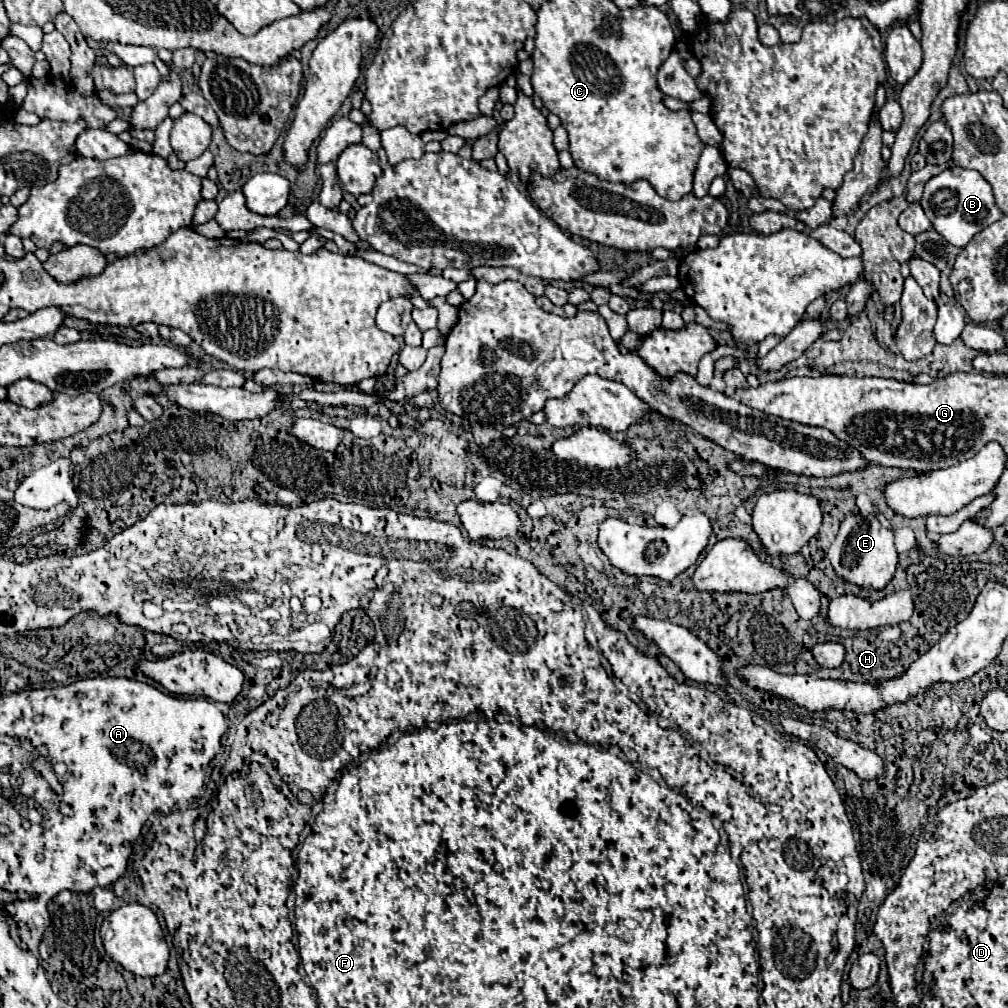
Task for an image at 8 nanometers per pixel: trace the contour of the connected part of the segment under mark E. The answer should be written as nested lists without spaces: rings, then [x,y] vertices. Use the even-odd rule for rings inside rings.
[[[852,512],[840,524],[836,540],[832,542],[832,546],[828,550],[828,558],[830,558],[830,564],[834,566],[836,574],[840,578],[844,578],[846,582],[882,590],[892,580],[892,576],[896,572],[896,564],[898,564],[898,552],[894,548],[894,532],[890,526],[880,524],[876,512],[868,514],[866,520],[862,520],[862,516],[858,512]]]

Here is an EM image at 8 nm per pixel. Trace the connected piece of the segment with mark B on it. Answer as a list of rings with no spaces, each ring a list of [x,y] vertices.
[[[952,166],[938,176],[930,178],[924,186],[924,194],[920,200],[924,214],[930,218],[934,230],[944,236],[952,246],[964,248],[978,232],[986,226],[1000,220],[1004,214],[994,202],[994,194],[990,184],[976,170],[968,170],[962,166]]]

